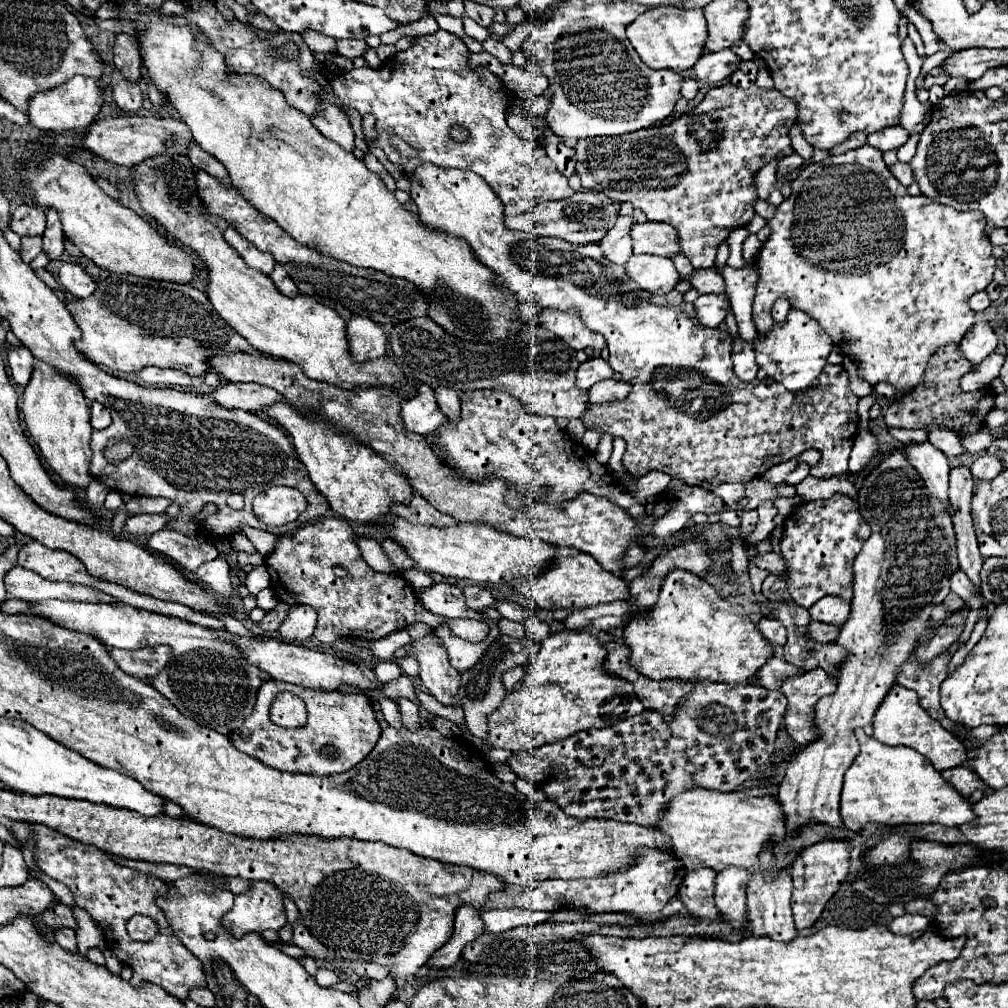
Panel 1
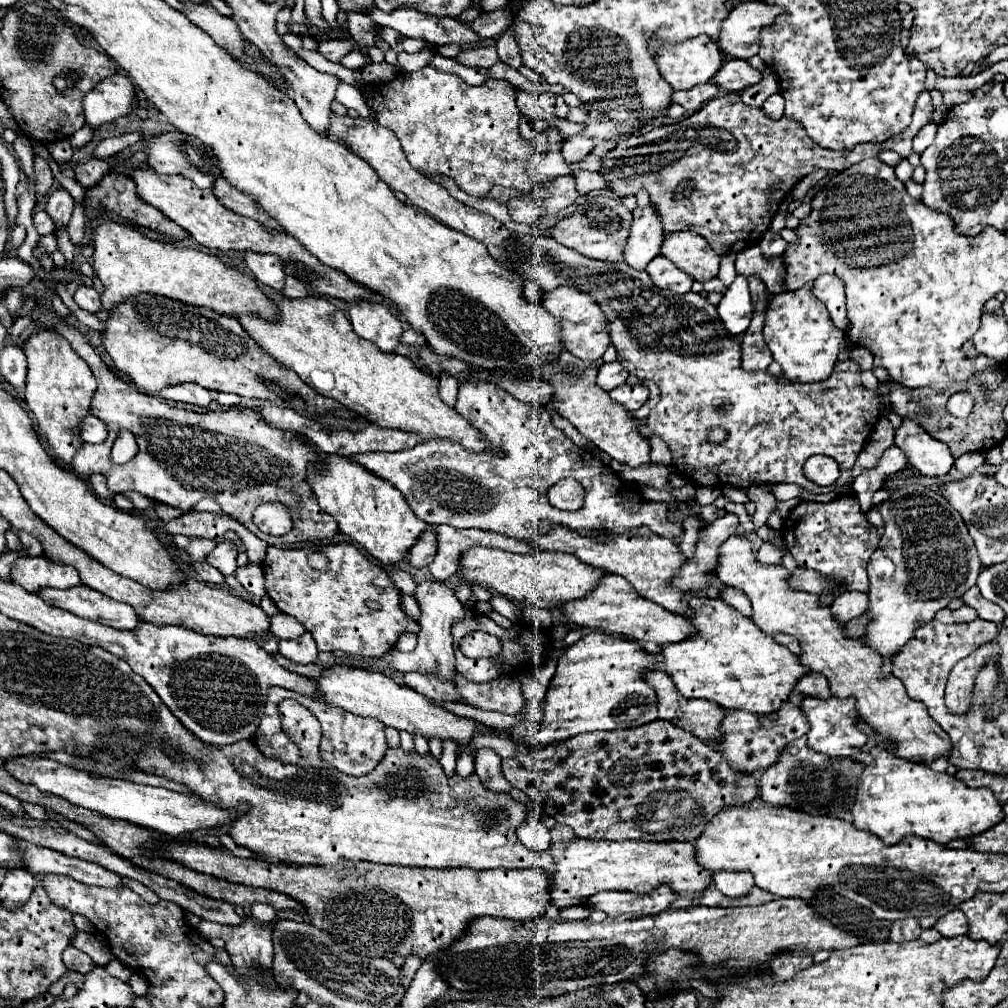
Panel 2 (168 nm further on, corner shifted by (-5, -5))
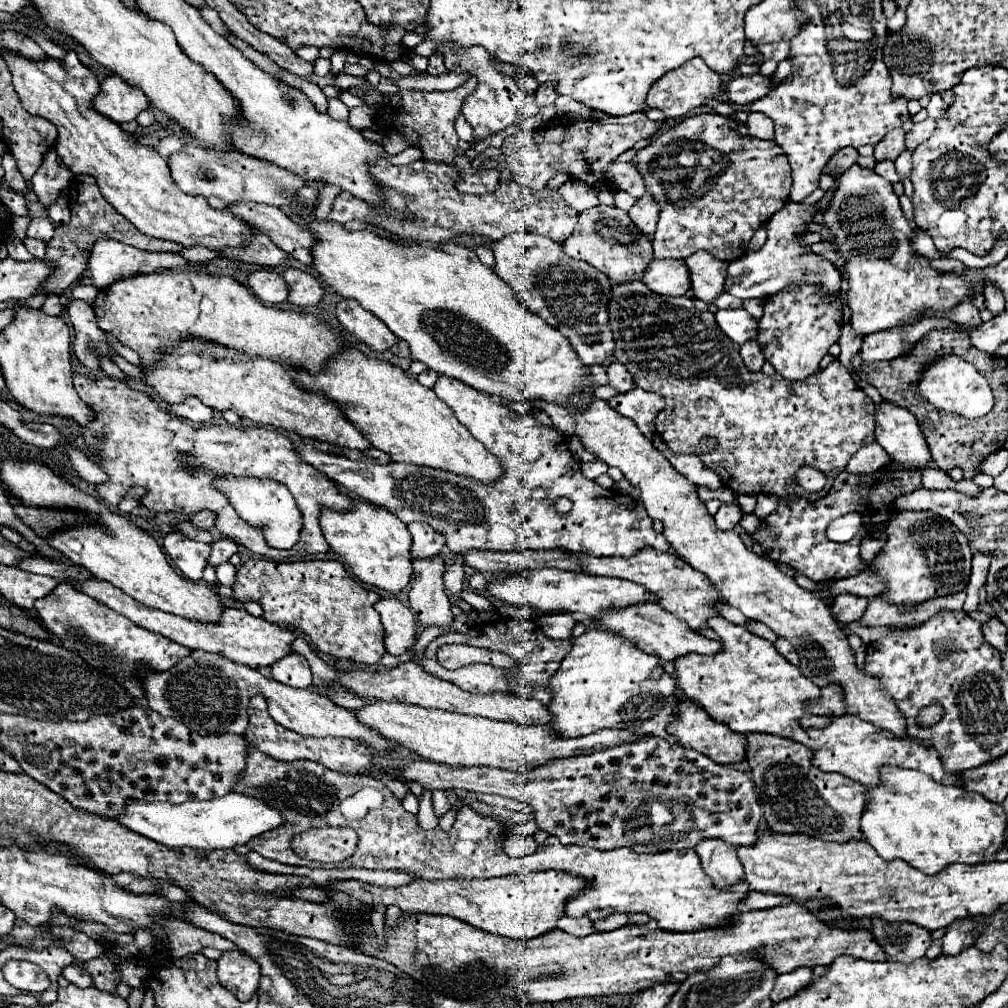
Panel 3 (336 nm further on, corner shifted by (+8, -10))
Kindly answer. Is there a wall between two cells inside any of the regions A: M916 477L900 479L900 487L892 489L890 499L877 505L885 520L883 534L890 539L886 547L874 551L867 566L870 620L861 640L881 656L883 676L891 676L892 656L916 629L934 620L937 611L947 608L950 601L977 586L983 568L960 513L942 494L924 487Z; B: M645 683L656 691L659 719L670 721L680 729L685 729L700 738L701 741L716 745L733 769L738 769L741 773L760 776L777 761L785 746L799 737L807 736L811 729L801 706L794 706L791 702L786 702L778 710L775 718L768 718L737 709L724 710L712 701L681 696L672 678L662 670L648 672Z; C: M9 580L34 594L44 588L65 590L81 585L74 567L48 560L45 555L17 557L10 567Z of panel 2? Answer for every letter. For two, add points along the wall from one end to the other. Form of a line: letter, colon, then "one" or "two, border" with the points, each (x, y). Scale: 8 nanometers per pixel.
A: one
B: two, border (725, 710), (724, 717), (720, 723), (722, 737), (717, 746)
C: one

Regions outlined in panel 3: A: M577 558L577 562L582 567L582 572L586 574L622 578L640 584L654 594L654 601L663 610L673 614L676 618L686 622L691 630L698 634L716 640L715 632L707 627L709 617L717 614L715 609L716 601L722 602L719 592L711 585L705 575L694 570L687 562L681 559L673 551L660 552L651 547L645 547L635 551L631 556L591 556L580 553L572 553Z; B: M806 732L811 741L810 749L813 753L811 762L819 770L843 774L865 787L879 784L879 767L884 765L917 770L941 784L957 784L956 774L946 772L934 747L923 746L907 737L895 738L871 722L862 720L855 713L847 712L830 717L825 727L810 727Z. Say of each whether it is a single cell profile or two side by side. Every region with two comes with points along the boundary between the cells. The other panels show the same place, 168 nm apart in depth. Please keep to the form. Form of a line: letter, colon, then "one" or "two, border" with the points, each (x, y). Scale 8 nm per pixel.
A: one
B: one

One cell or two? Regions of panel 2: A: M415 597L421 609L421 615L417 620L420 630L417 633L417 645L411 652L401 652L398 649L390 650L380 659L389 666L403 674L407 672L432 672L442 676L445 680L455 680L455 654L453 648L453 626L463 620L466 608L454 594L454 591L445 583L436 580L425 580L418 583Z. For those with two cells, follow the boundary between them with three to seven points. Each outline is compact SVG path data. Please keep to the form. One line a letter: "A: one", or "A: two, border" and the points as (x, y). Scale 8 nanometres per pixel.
A: one

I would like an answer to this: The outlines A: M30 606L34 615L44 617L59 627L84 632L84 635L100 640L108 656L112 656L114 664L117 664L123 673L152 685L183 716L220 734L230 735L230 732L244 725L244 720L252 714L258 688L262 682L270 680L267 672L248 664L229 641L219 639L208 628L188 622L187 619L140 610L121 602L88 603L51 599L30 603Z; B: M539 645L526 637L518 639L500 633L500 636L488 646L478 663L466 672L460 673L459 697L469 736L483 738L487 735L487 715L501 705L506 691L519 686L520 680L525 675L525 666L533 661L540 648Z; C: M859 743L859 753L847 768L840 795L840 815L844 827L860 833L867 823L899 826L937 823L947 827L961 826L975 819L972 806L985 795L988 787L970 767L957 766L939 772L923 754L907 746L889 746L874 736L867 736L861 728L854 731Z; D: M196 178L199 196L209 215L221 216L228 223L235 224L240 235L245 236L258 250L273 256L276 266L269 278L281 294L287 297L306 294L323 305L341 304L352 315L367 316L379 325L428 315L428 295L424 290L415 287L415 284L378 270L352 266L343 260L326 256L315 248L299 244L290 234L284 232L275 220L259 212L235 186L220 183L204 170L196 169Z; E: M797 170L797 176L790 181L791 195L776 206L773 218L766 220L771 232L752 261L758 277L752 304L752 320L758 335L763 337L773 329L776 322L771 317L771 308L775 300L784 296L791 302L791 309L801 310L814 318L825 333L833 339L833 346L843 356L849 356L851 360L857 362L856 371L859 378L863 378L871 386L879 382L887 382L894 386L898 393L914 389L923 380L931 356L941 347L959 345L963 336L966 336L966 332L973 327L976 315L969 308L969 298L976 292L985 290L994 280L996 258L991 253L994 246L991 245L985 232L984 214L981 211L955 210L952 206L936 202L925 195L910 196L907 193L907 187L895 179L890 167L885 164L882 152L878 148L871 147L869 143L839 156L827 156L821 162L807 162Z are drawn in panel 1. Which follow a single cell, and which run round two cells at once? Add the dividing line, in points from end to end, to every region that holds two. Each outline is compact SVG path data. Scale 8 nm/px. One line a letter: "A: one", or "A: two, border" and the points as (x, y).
A: two, border (104, 644), (133, 649), (167, 644), (171, 648), (171, 660), (152, 679), (152, 684)
B: two, border (524, 667), (522, 665), (515, 665), (502, 675), (503, 687), (506, 690)
C: two, border (941, 773), (942, 777), (963, 797), (967, 798), (977, 788), (985, 791)
D: two, border (276, 263), (280, 263), (283, 266), (287, 275), (295, 284), (295, 288), (300, 293)
E: one

